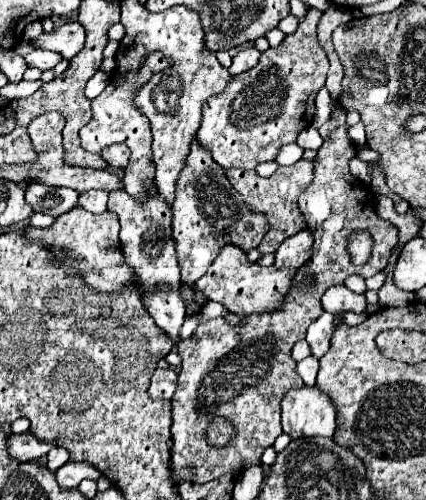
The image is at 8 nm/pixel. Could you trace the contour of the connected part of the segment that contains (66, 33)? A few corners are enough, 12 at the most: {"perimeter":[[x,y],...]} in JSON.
{"perimeter":[[68,22],[32,40],[38,48],[76,56],[86,42],[86,30]]}

